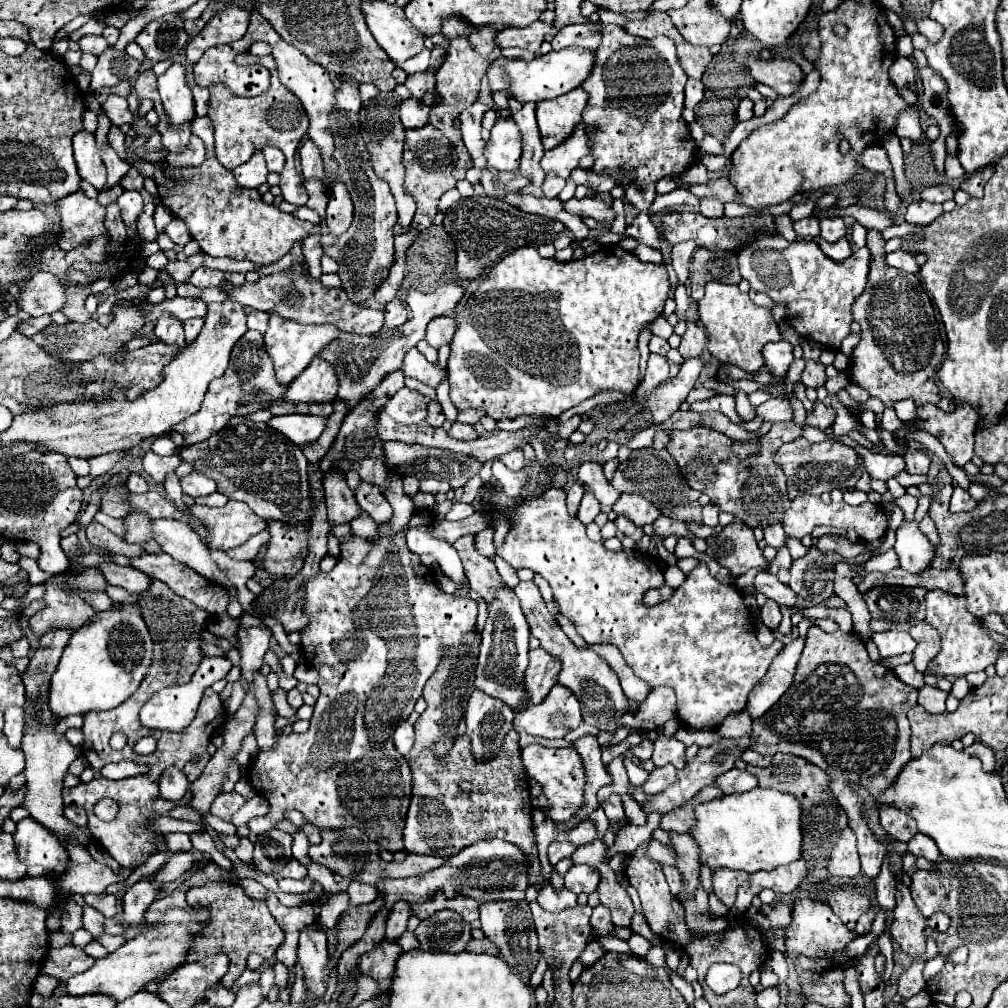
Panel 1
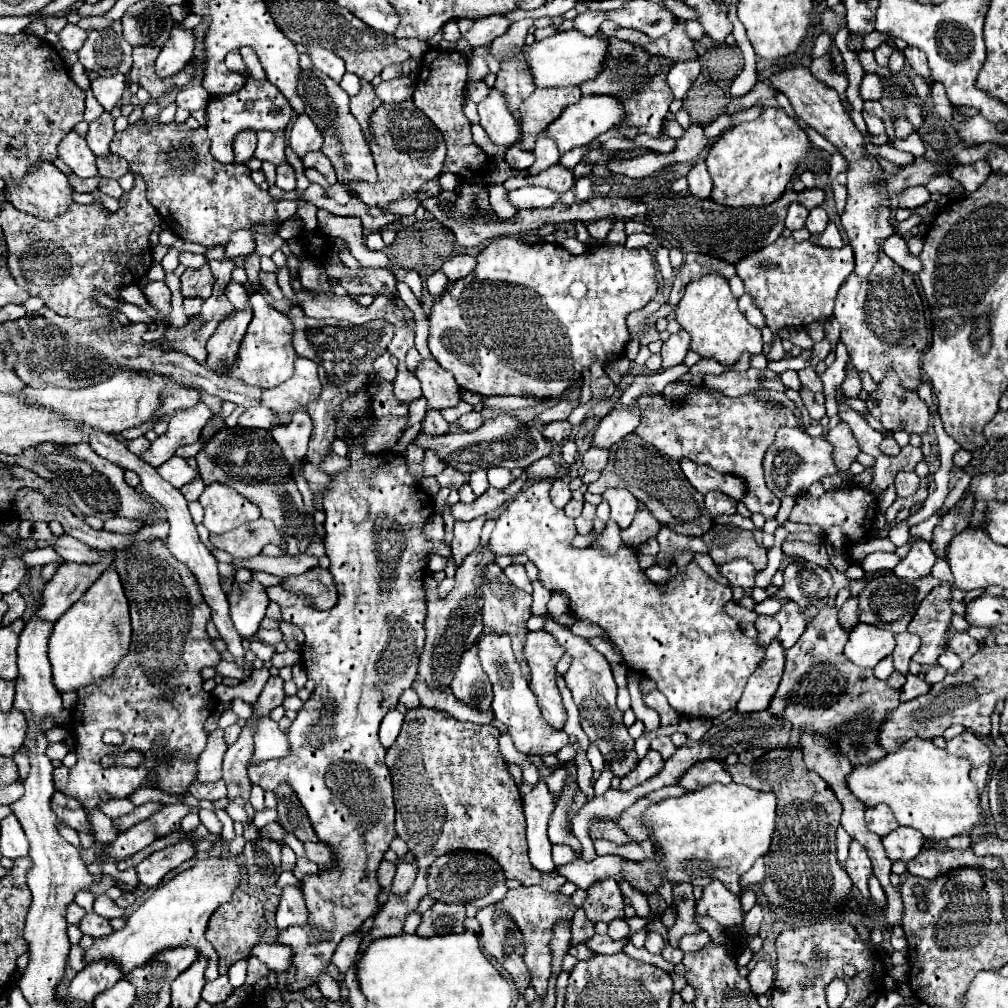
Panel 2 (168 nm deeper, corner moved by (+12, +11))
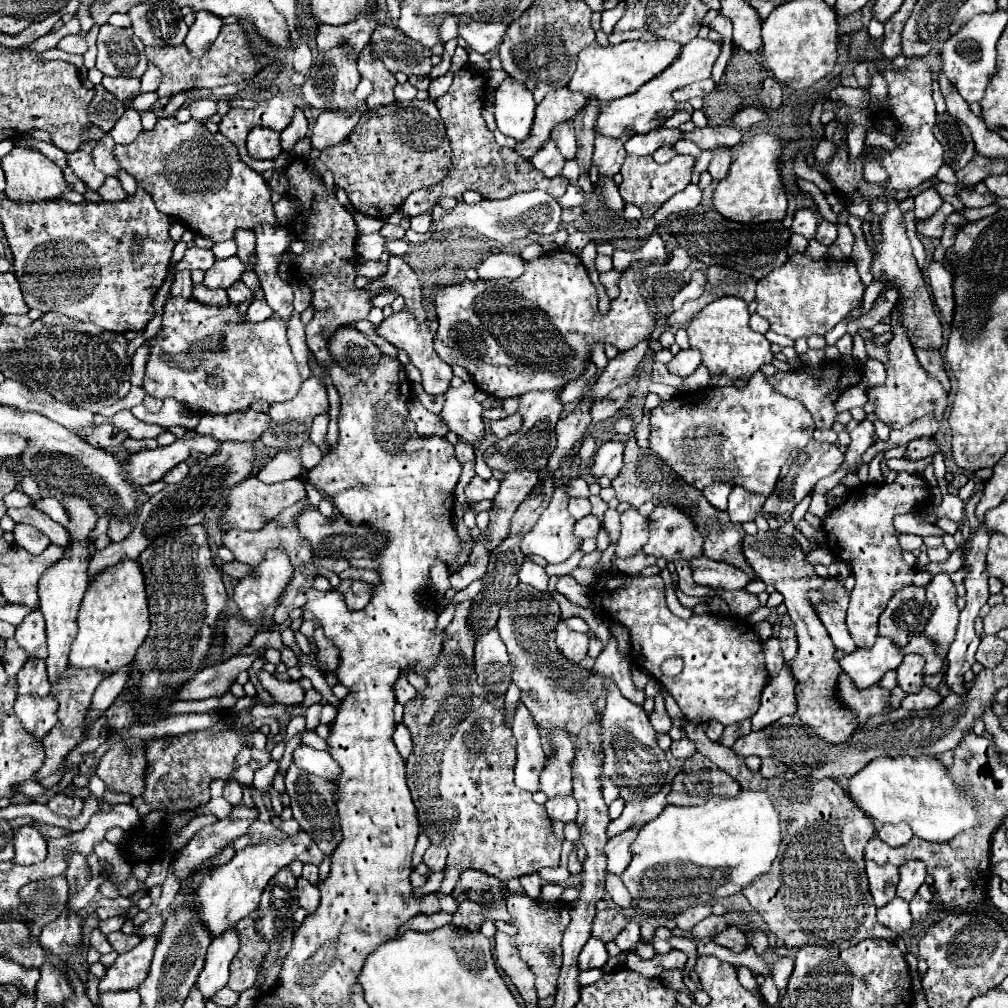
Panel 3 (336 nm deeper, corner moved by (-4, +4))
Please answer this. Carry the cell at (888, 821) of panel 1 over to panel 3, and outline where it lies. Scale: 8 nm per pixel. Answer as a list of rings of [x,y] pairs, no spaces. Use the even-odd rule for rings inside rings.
[[[906,823],[900,825],[882,825],[878,829],[878,837],[890,847],[902,847],[912,839],[912,829]]]

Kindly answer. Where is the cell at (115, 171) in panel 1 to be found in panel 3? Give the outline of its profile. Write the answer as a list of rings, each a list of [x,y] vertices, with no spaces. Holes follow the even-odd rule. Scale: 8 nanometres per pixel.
[[[128,105],[124,115],[118,119],[118,123],[114,125],[114,129],[110,131],[114,143],[122,143],[122,145],[128,145],[132,143],[142,131],[142,123],[140,123],[140,113]]]

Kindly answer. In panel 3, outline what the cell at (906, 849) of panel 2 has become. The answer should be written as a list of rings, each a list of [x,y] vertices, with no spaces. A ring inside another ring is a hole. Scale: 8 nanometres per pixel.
[[[908,861],[900,867],[900,883],[898,883],[898,897],[904,901],[910,901],[920,885],[924,885],[926,879],[926,865],[922,861]]]

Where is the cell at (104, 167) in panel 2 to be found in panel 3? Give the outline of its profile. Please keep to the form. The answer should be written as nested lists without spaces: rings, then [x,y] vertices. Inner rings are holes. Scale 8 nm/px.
[[[106,133],[98,143],[96,147],[92,149],[92,159],[94,159],[94,165],[98,171],[102,171],[104,175],[116,175],[120,171],[120,165],[116,163],[116,159],[112,157],[112,147],[114,147],[114,141],[112,137]]]

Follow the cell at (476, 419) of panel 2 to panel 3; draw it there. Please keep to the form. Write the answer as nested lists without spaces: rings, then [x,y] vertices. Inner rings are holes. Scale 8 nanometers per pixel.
[[[518,413],[508,415],[508,417],[504,417],[504,419],[498,419],[498,421],[492,421],[492,423],[490,423],[490,431],[492,431],[498,439],[520,431],[520,427],[522,427],[522,419],[520,419]]]

